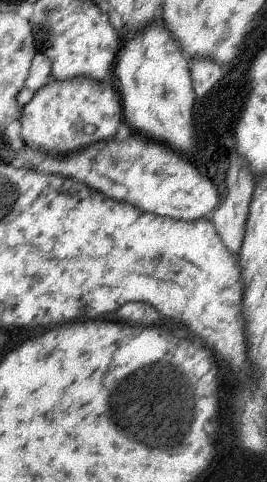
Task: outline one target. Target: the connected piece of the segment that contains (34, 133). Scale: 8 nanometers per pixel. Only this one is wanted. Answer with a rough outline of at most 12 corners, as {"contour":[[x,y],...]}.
{"contour":[[53,79],[21,108],[22,145],[67,155],[123,127],[119,94]]}

